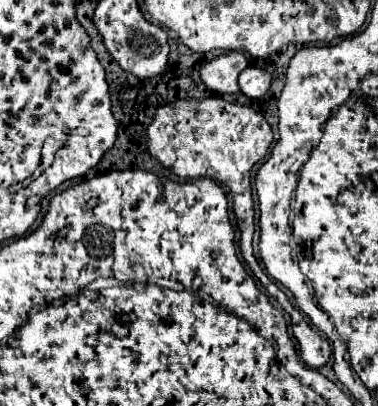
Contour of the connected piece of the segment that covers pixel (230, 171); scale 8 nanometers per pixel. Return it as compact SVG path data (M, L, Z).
M206 98L200 102L192 100L176 100L174 104L160 106L156 110L156 116L152 124L146 128L148 138L148 152L168 170L172 170L176 176L184 180L194 180L208 176L216 182L224 182L232 196L234 196L234 214L238 228L242 232L240 238L240 250L250 266L252 274L260 280L264 290L278 300L278 304L290 314L292 318L292 332L296 340L300 342L300 356L310 368L322 368L330 360L330 344L326 338L322 338L318 332L314 332L304 316L294 310L288 296L266 276L266 272L260 268L258 260L252 254L252 236L254 236L254 204L252 204L252 188L250 188L250 170L256 162L260 162L270 144L272 144L272 130L264 116L248 106L230 104L222 98Z

